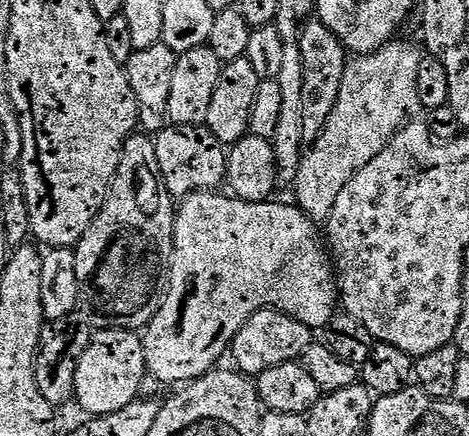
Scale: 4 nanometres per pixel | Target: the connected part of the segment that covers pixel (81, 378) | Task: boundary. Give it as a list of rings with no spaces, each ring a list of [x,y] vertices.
[[[97,330],[87,342],[80,364],[77,365],[75,402],[89,416],[104,416],[130,404],[139,396],[144,377],[147,376],[143,338],[134,331]]]

